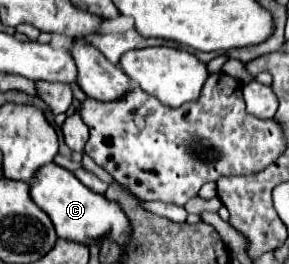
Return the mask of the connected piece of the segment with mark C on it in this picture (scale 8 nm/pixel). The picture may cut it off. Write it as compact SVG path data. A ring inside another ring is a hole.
M51 163L51 165L43 165L43 169L39 169L39 173L35 173L33 179L37 179L37 181L31 183L29 195L35 201L35 205L39 209L43 209L49 215L49 219L53 221L53 225L57 229L57 237L85 243L85 245L99 241L103 237L113 237L121 245L127 243L131 225L129 225L125 213L121 211L121 207L113 201L107 201L103 195L87 189L71 171Z

